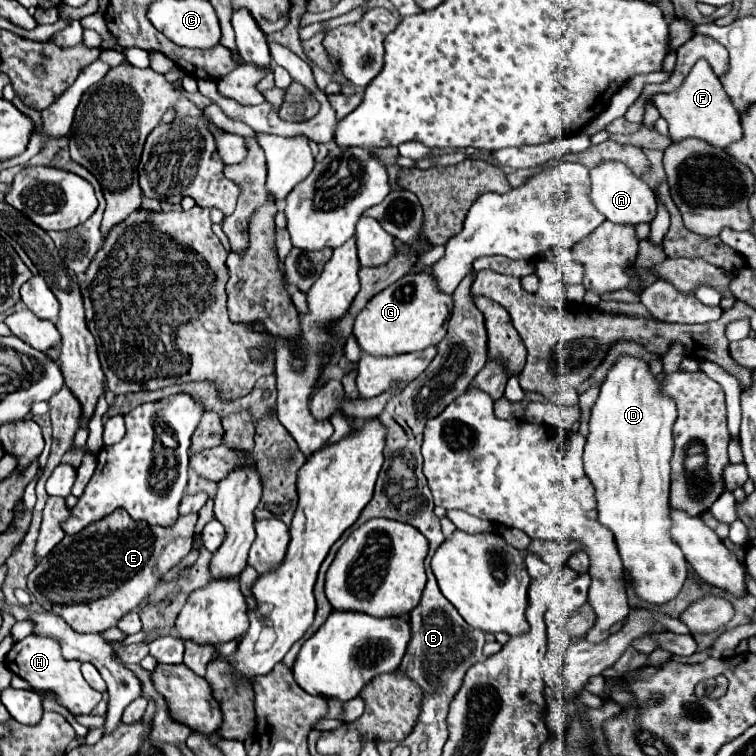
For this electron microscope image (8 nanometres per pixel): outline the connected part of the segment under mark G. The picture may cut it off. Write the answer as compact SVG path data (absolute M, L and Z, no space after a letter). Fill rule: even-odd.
M409 272L401 280L397 280L395 284L391 284L383 292L375 294L367 302L367 306L361 310L361 314L355 320L353 334L355 334L361 350L365 350L367 354L373 354L373 356L417 352L417 350L423 350L431 344L437 346L443 340L443 336L447 334L447 322L451 318L451 308L453 308L451 294L439 292L439 288L435 288L435 282L431 282L431 272Z

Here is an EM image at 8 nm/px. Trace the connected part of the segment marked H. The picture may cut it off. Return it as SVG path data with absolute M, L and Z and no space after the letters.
M27 636L13 644L11 652L7 654L7 666L11 672L27 680L33 688L49 688L61 696L61 704L71 714L89 714L101 700L101 694L87 684L87 680L81 674L81 662L79 660L65 660L61 656L61 644L57 640L51 640L49 636Z

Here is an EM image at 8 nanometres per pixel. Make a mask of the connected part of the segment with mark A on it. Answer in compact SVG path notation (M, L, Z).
M605 160L589 170L591 178L591 190L589 200L595 202L595 208L611 222L617 224L639 224L639 222L651 222L657 210L655 194L649 188L647 182L643 182L637 174L633 174L631 168L627 168L623 162L617 160Z

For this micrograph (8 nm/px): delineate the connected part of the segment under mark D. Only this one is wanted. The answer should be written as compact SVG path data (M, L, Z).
M621 354L601 384L601 394L591 408L589 436L585 444L585 474L595 486L599 522L615 534L623 566L633 578L635 592L649 604L665 604L677 596L687 578L687 560L669 534L669 460L673 454L673 424L677 420L675 400L663 392L661 380L643 358Z

